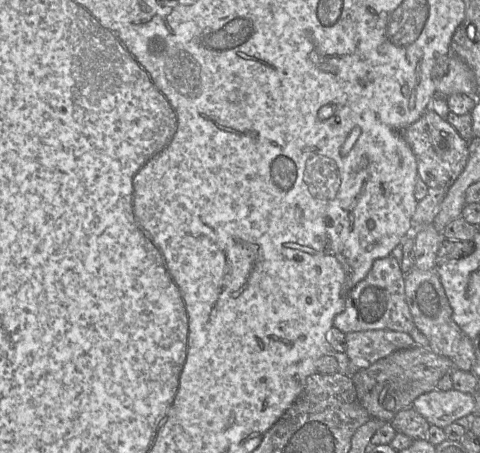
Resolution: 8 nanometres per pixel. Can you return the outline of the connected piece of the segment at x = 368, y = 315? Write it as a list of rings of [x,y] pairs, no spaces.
[[[389,255],[373,262],[366,277],[350,290],[345,308],[336,315],[333,326],[344,334],[381,329],[409,333],[414,328],[405,297],[405,276],[395,257]]]

